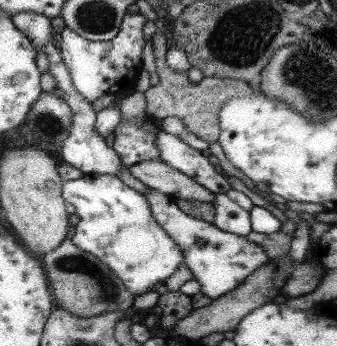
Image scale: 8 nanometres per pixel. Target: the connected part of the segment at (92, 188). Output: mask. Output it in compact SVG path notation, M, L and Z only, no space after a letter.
M84 174L75 180L62 181L60 195L65 202L73 206L74 215L79 219L74 226L70 241L78 249L96 256L121 280L133 296L147 292L147 288L156 282L164 281L182 263L183 253L151 217L149 205L142 193L127 188L127 185L123 184L115 175Z

